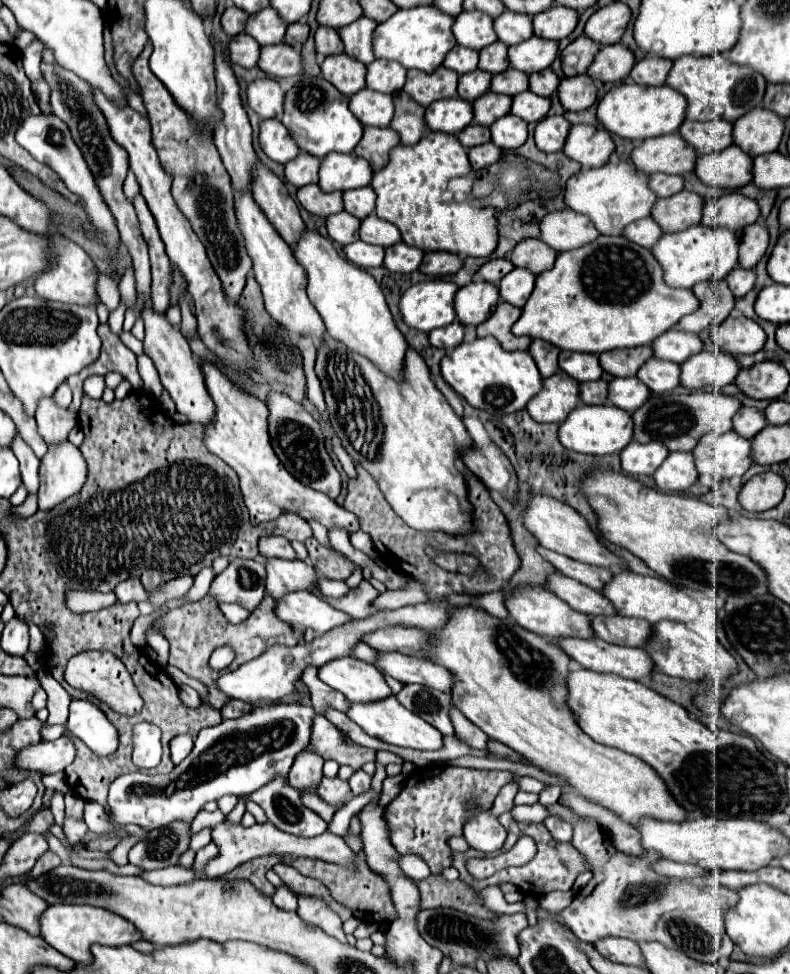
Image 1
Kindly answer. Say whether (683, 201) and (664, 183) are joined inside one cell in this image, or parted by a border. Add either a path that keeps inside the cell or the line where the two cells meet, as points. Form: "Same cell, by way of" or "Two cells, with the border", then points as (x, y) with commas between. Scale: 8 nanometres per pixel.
Two cells, with the border (659, 197), (669, 198), (670, 196), (674, 196), (674, 194), (677, 194), (678, 192), (681, 192), (684, 189)

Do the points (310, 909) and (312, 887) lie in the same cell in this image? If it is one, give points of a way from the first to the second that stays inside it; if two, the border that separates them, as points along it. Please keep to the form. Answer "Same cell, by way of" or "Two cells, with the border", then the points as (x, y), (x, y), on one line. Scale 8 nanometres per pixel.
Two cells, with the border (299, 895), (311, 896), (322, 899), (336, 914), (338, 914), (338, 916), (343, 921)

